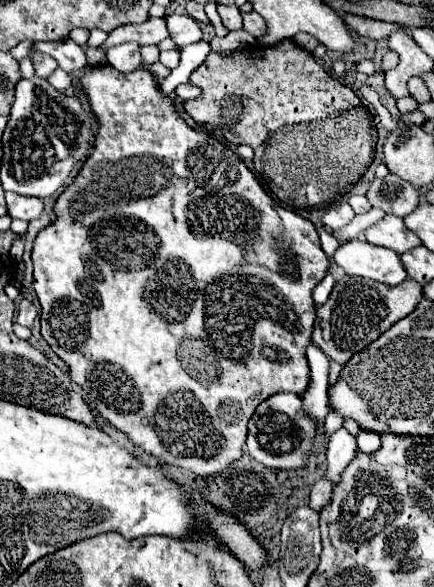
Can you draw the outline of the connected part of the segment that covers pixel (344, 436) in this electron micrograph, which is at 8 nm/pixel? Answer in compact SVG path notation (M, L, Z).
M341 427L333 433L327 449L327 471L325 477L331 481L331 485L337 485L341 481L341 473L355 457L355 439L353 435Z

